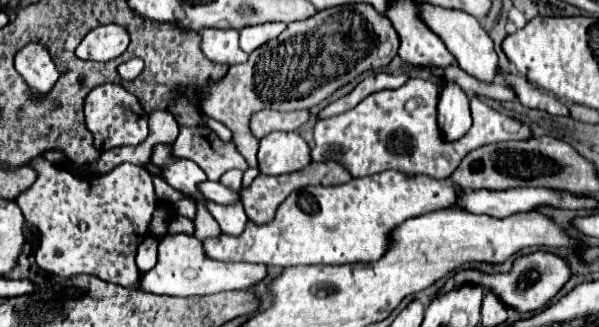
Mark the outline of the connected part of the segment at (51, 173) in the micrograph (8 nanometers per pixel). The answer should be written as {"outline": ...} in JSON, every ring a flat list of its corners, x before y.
{"outline":[[47,159,31,161,31,167,37,169,39,177,35,185,21,193,17,205,25,221,41,233,41,245,35,253,37,265,59,277,87,273,107,283,133,287,139,281,135,253,139,243,147,237,147,225,158,202,151,175,163,177,161,167,149,163,145,169,123,163,103,177,95,173,83,177]]}

